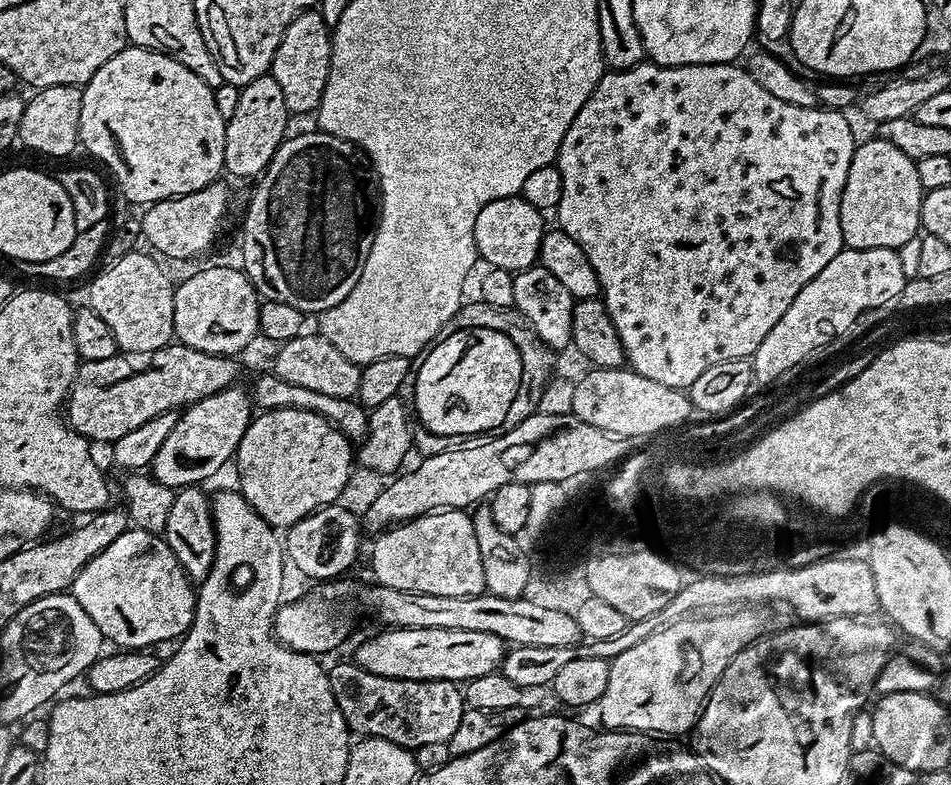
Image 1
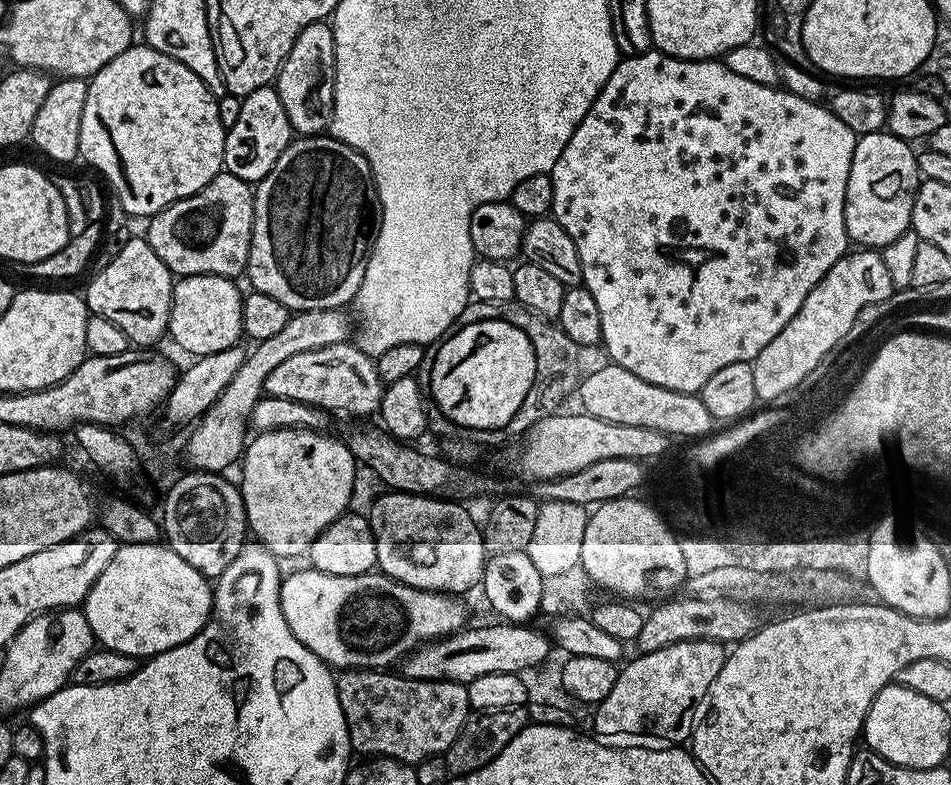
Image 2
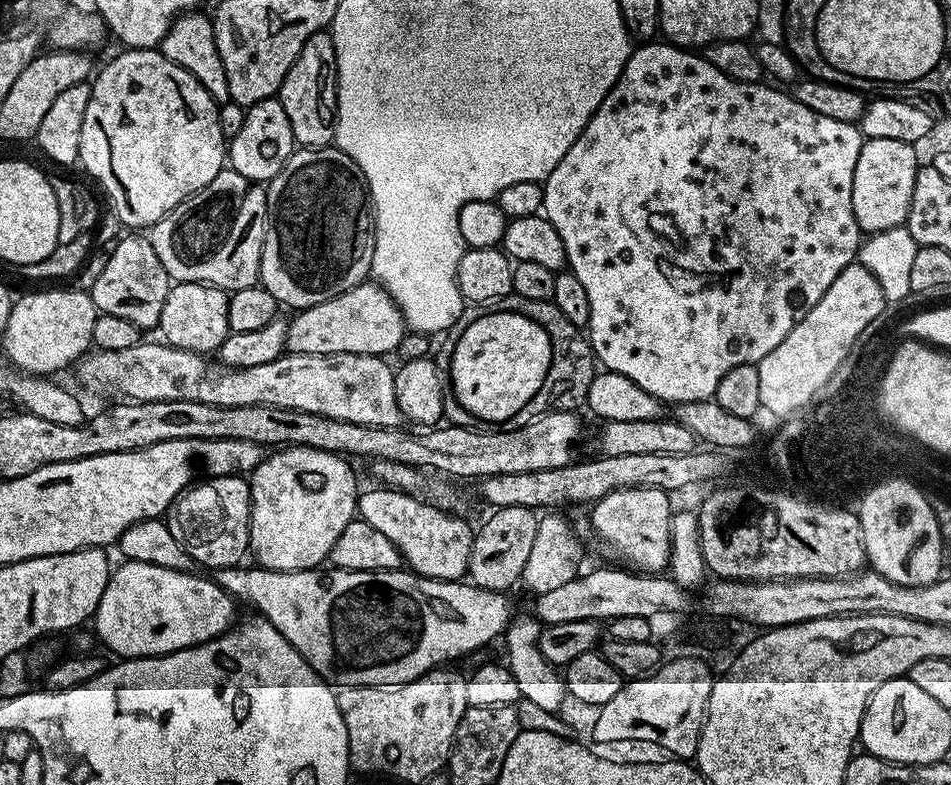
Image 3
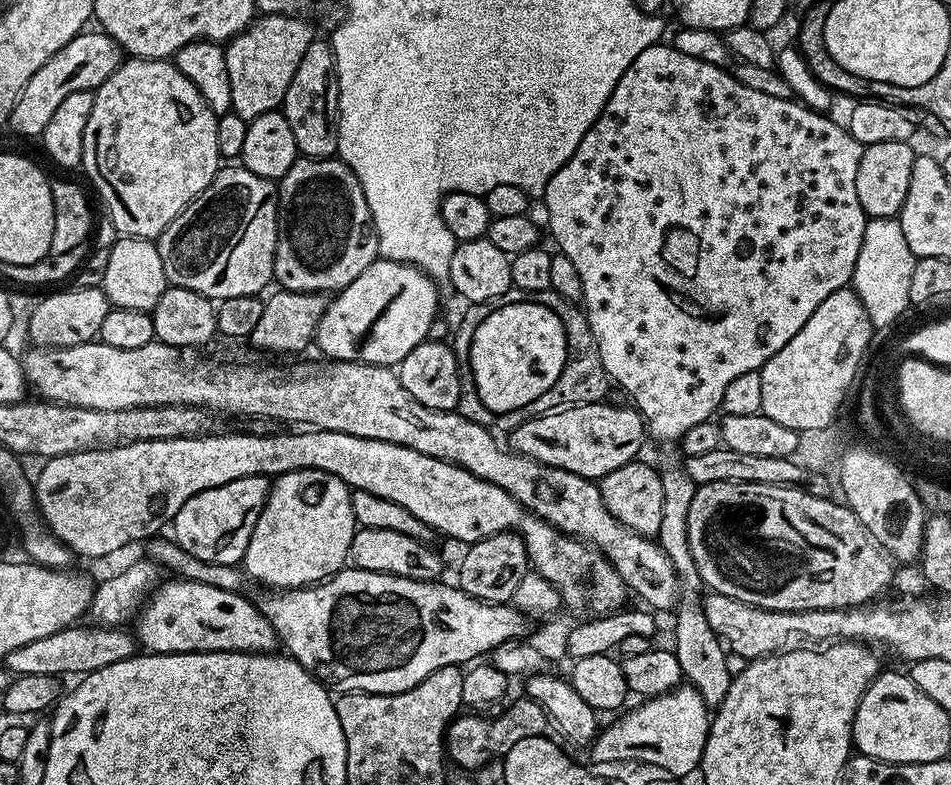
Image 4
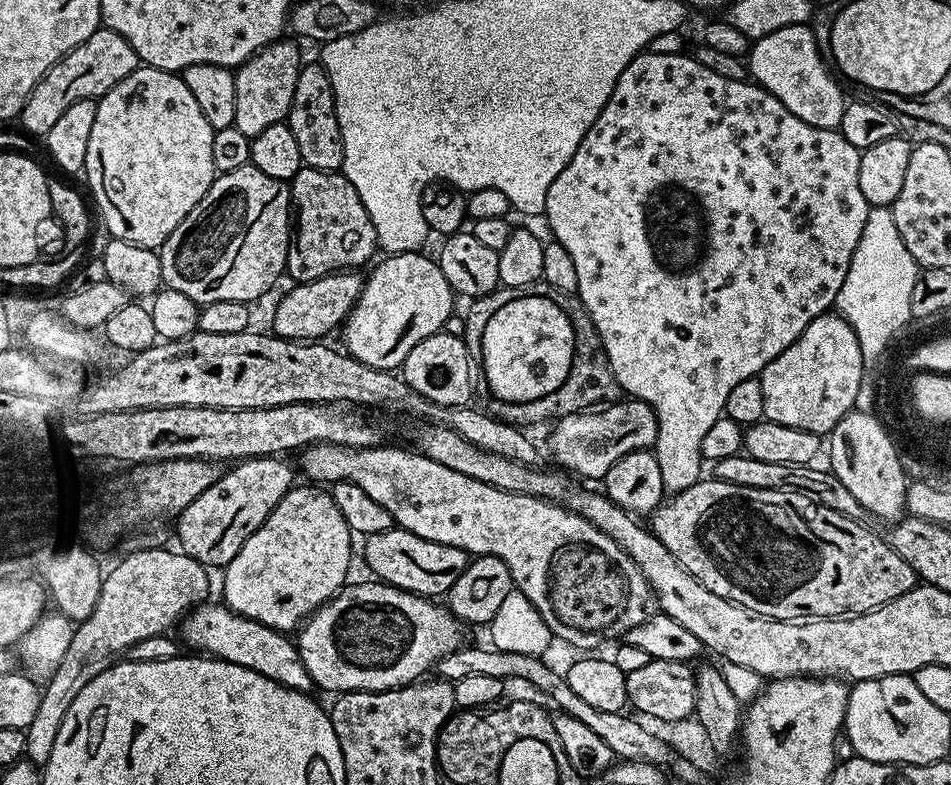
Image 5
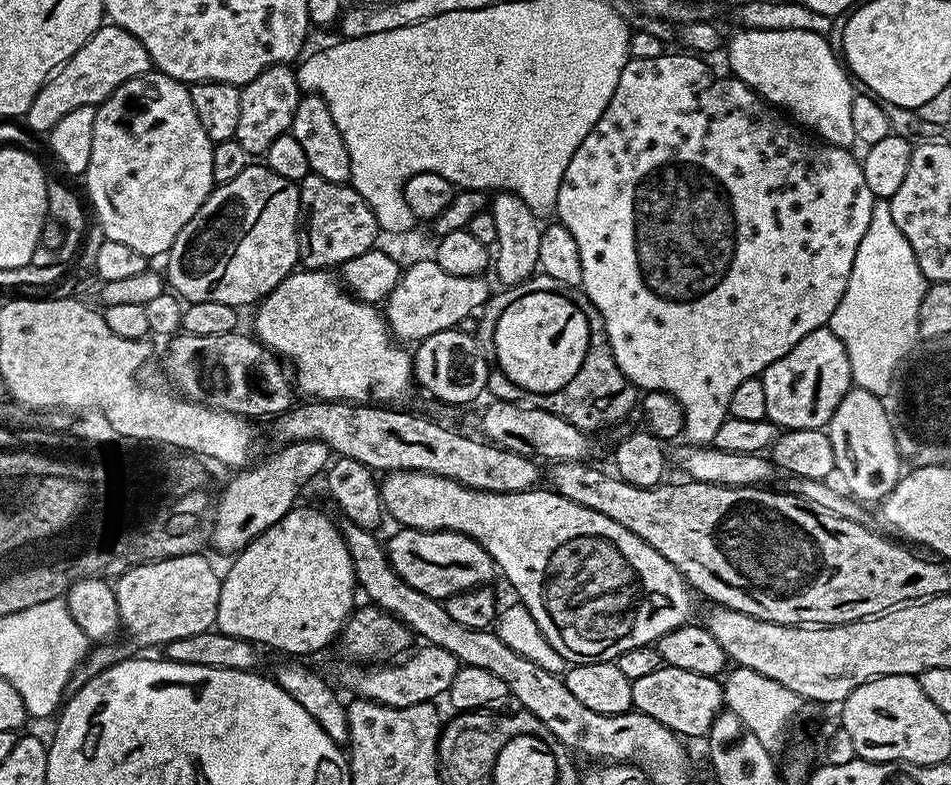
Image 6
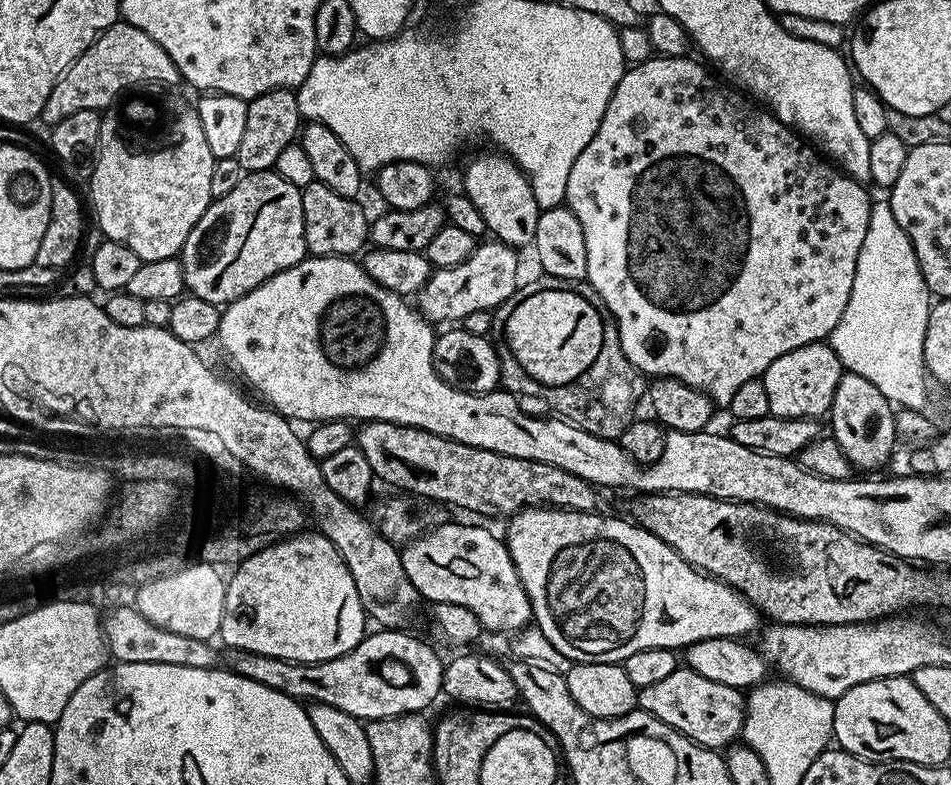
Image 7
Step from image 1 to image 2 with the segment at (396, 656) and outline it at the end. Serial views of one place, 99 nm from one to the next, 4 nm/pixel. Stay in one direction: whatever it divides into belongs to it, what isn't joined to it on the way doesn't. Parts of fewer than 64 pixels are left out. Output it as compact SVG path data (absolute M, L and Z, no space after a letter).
M496 623L488 624L485 628L468 626L451 636L442 636L439 640L420 645L404 657L403 675L411 680L453 680L456 684L467 686L474 678L482 678L482 674L523 674L545 663L550 647L549 637L545 633L544 637L532 626L523 623Z

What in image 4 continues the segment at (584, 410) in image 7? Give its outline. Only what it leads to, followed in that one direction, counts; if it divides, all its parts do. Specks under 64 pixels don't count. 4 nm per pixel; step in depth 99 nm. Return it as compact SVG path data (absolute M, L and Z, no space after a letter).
M514 287L498 298L490 298L487 304L491 309L501 308L506 306L506 300L515 300L517 304L546 306L550 310L560 313L560 321L568 335L566 366L562 370L558 382L554 382L554 386L550 390L546 390L546 394L542 394L524 408L519 408L513 412L501 412L499 415L490 411L482 402L482 398L478 398L476 387L471 378L461 379L460 397L456 403L455 411L459 412L462 418L466 418L470 422L478 422L478 426L495 430L497 433L501 432L500 434L507 434L513 428L517 428L522 422L533 420L536 416L542 416L546 412L554 412L557 408L571 408L572 406L582 406L583 404L601 403L607 397L604 395L608 392L608 384L610 388L610 377L608 371L602 366L602 358L598 354L594 330L590 330L588 313L584 311L583 307L577 306L573 301L562 298L557 292L551 290L547 292L527 292Z

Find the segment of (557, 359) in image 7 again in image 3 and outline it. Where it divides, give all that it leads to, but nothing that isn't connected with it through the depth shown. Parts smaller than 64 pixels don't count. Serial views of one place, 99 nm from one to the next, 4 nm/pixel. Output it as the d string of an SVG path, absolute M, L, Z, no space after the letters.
M489 312L478 318L473 325L467 326L465 333L458 339L452 356L450 372L450 392L456 401L477 421L489 420L489 425L500 426L511 418L519 417L520 412L538 394L546 374L550 370L552 347L542 326L538 326L529 316L517 312Z

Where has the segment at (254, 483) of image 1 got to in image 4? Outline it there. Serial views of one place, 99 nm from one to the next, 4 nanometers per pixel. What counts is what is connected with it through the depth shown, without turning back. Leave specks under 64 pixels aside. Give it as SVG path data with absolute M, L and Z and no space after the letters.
M294 470L288 474L282 474L271 481L264 509L254 526L254 534L250 534L250 542L246 546L246 554L242 561L243 571L246 573L247 579L249 576L250 579L257 580L260 584L265 584L265 589L268 590L306 588L310 584L319 584L320 581L327 580L328 577L339 572L341 568L349 563L350 557L348 551L352 545L352 539L357 527L358 523L355 518L355 512L352 509L352 492L348 485L342 482L342 478L338 478L334 474L326 474L326 470Z

